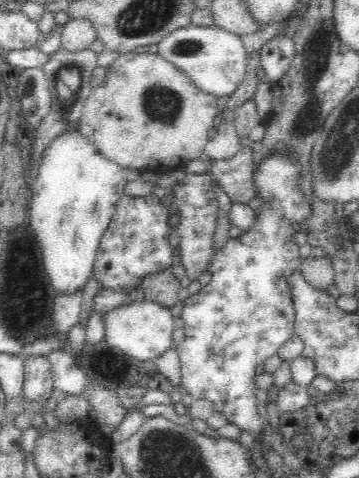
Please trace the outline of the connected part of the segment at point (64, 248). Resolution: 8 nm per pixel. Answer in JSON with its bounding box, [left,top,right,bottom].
[27,127,139,294]

